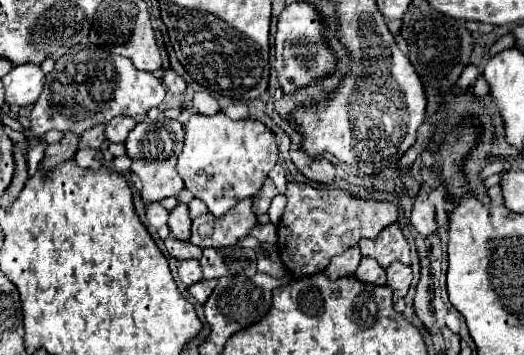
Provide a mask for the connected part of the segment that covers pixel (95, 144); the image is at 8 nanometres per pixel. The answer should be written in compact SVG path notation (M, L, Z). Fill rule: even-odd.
M95 125L93 129L85 131L79 139L79 149L83 147L91 147L91 149L99 149L101 143L105 141L105 127L103 125Z

